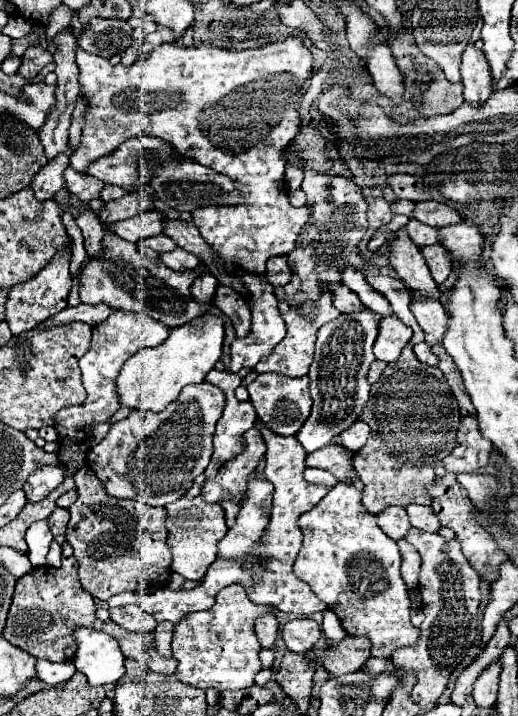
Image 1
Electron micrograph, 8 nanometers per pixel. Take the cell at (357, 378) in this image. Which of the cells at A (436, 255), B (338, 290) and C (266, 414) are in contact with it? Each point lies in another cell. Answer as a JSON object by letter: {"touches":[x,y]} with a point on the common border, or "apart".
{"A":"apart","B":{"touches":[351,312]},"C":{"touches":[311,404]}}

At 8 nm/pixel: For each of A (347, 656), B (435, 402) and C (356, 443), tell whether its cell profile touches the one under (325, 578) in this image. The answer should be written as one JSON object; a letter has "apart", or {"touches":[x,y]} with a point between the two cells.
{"A":{"touches":[366,636]},"B":{"touches":[363,504]},"C":"apart"}

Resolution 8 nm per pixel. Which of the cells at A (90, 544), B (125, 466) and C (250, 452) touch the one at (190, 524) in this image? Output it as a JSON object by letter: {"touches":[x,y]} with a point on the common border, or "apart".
{"A":{"touches":[166,540]},"B":{"touches":[174,501]},"C":{"touches":[208,502]}}

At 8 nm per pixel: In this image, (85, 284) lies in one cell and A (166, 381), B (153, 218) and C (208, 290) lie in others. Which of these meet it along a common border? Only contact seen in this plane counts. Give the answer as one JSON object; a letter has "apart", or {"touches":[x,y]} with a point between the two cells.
{"A":{"touches":[188,321]},"B":{"touches":[121,237]},"C":{"touches":[198,301]}}

